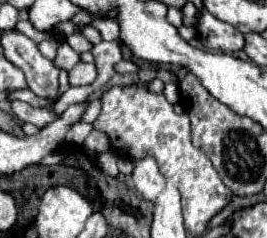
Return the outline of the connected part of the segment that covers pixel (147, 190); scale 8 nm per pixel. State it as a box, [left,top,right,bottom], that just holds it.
[117,157,165,201]

